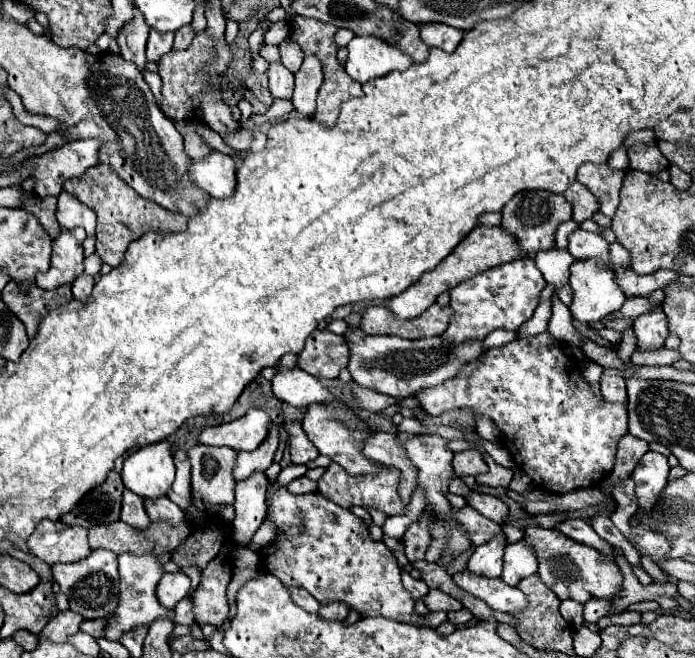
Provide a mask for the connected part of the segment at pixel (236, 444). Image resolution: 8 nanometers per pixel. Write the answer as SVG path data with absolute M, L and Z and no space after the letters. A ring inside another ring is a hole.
M252 408L242 418L220 424L204 426L198 440L208 446L228 446L234 450L254 450L266 438L270 418L264 410Z

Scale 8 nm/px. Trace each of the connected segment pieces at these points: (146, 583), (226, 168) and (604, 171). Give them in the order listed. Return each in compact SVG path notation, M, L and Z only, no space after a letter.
M120 554L118 562L120 562L120 566L118 566L118 570L120 570L120 604L118 604L118 610L110 616L112 620L106 628L106 638L120 640L120 636L124 632L128 632L140 624L150 624L152 620L156 620L160 616L174 620L174 612L160 606L160 602L156 600L156 584L164 574L162 564L156 560L156 556L154 554L144 554L144 556Z
M212 152L204 160L192 162L190 178L212 198L228 198L236 188L234 160L222 152Z
M608 162L602 164L582 164L578 168L578 182L582 182L596 198L598 198L598 212L612 218L618 208L618 190L622 186L624 172L614 170Z

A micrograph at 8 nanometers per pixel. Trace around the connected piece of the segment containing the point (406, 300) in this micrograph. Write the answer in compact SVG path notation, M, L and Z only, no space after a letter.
M476 226L432 272L424 272L420 276L420 280L414 282L414 286L410 286L402 294L394 296L390 300L390 304L388 304L388 308L398 318L416 318L428 306L432 306L442 292L452 290L460 282L464 282L466 278L472 278L472 276L476 276L480 272L486 272L486 270L496 268L496 266L502 266L506 262L514 262L518 258L522 258L520 244L518 244L516 238L512 238L512 234L508 230L502 230L502 226L494 226L494 228L490 228L490 226Z

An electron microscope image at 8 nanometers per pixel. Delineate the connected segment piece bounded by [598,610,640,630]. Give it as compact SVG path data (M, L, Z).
M626 610L626 612L620 612L620 614L604 616L604 618L598 622L598 628L604 630L604 628L610 626L610 624L638 624L638 622L640 622L640 612Z

